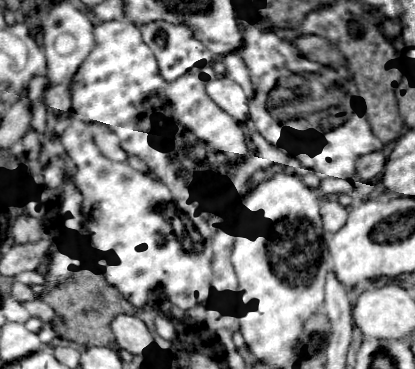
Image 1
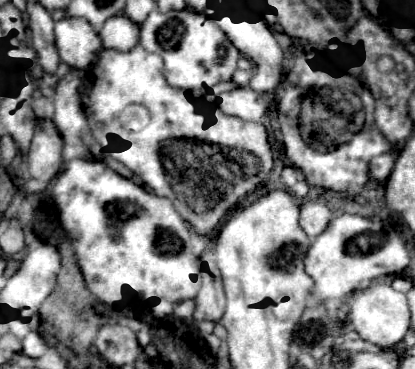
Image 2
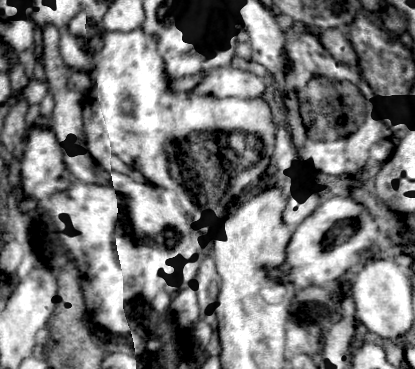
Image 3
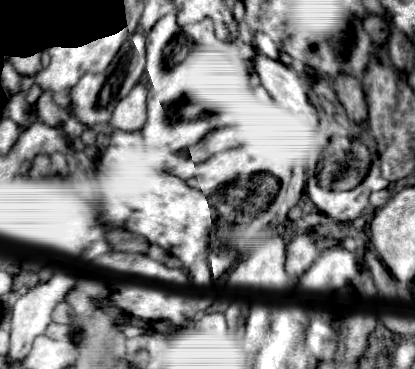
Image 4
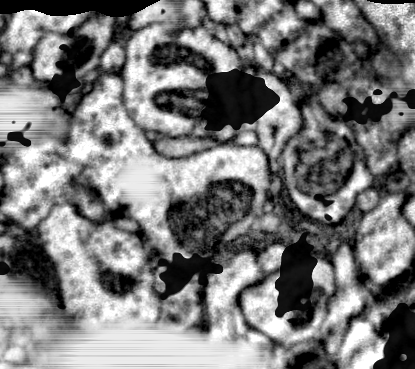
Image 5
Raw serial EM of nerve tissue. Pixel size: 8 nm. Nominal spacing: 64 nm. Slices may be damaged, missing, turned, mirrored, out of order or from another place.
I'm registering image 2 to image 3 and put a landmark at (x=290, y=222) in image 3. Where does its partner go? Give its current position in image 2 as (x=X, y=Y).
(x=300, y=233)

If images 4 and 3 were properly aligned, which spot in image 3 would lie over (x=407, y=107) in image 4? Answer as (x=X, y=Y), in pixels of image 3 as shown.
(x=397, y=56)

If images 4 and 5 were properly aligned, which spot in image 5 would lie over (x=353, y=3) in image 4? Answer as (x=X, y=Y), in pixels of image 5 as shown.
(x=340, y=20)

